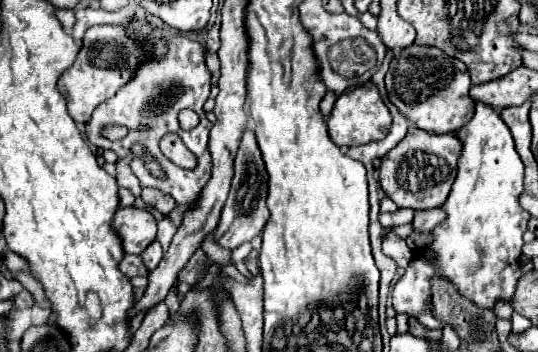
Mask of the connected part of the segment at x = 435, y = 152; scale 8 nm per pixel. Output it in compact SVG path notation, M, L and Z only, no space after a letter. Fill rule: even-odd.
M416 130L408 134L388 156L382 158L380 166L380 186L386 196L398 208L438 208L448 198L452 182L456 178L456 160L460 156L460 140L450 134L428 134L424 130Z

